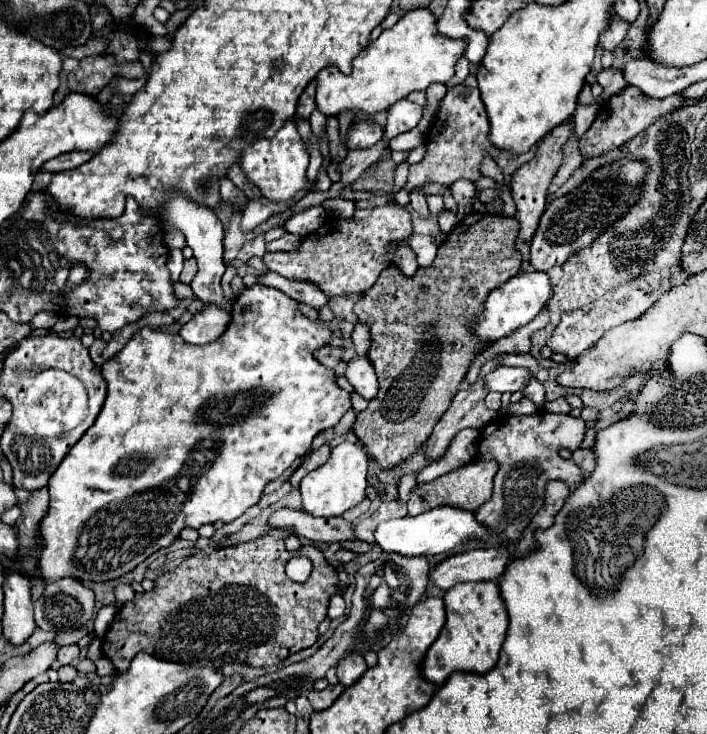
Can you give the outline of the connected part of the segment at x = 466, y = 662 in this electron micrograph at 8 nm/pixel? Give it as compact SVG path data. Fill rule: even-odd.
M491 581L481 583L459 583L445 593L447 623L441 629L437 641L431 645L429 653L421 661L421 673L427 681L443 685L447 677L455 671L465 673L489 673L499 659L501 645L505 641L505 631L509 627L507 607L501 601L499 587Z

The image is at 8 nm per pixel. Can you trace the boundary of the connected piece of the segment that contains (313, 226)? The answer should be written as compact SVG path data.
M309 207L309 209L303 209L299 213L293 213L283 223L283 229L287 233L305 237L305 235L311 235L313 231L317 231L323 221L325 221L325 209L323 207Z

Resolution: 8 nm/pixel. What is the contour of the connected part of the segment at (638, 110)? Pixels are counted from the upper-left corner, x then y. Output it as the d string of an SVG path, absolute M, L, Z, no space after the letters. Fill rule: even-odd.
M625 87L625 91L621 91L619 95L609 99L607 107L601 105L597 119L593 121L589 131L581 137L579 149L583 153L583 159L599 157L603 153L609 153L621 145L625 145L637 133L647 129L647 125L651 125L651 121L657 121L663 113L671 113L671 111L679 109L683 103L685 103L685 99L681 95L671 95L665 99L651 99L651 97L643 97L637 87Z

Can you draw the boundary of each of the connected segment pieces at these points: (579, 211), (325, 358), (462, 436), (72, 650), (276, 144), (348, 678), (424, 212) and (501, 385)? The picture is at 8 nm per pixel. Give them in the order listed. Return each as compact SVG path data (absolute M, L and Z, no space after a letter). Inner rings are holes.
M621 161L611 163L597 169L579 189L573 193L555 199L547 205L545 213L541 215L539 227L531 239L531 265L537 271L549 271L555 265L563 265L571 253L591 245L591 241L607 229L607 225L615 223L639 197L639 185L647 167L639 161Z
M325 345L325 347L315 349L315 351L313 351L313 357L315 357L319 363L323 363L325 367L335 369L335 367L337 367L337 363L341 361L341 353L343 353L343 349L341 349L341 347Z
M475 429L461 431L453 439L453 443L449 445L449 449L447 449L447 453L445 453L445 457L441 461L431 463L431 465L427 465L425 469L421 469L417 473L417 477L415 477L417 485L429 483L429 481L433 481L433 479L457 469L461 463L469 463L471 457L475 455L475 447L477 445L479 445L479 431L475 431Z
M65 645L65 647L61 647L59 653L57 653L57 661L59 661L61 665L71 665L77 657L79 657L79 647L77 647L77 645Z
M287 121L287 125L283 125L283 129L279 129L279 133L273 139L263 139L249 145L241 157L241 167L249 181L253 181L261 189L261 193L271 201L291 201L293 195L301 191L307 183L305 179L307 165L309 153L301 143L295 121Z
M347 655L337 665L337 677L345 687L357 683L365 671L367 671L367 665L365 665L365 659L361 655Z
M421 187L413 189L411 191L411 207L421 213L421 217L427 217L429 215L429 209L427 209L427 201L425 201L425 193L421 191Z
M499 367L497 371L493 371L485 377L485 385L491 391L515 393L515 391L523 391L527 387L527 383L531 381L531 377L533 377L533 373L523 367Z

